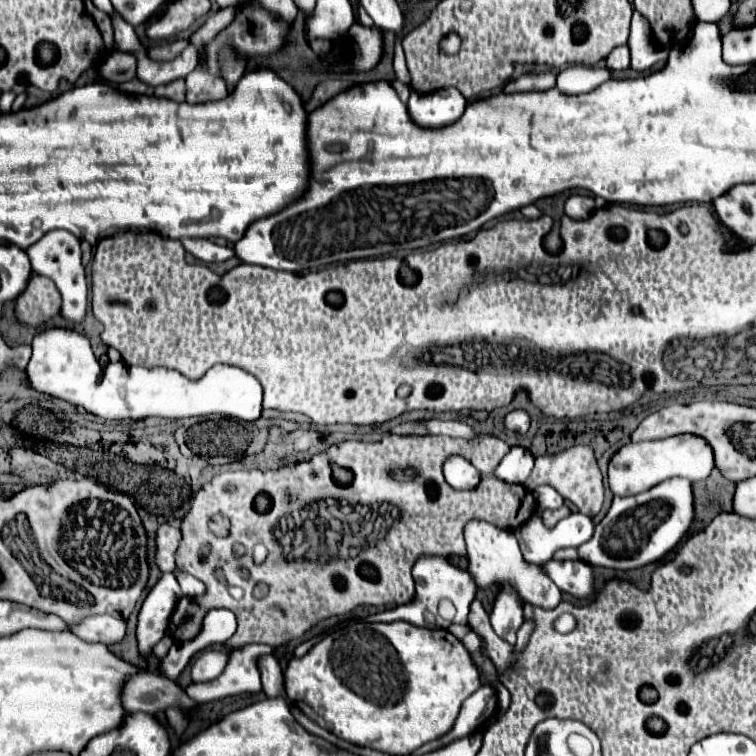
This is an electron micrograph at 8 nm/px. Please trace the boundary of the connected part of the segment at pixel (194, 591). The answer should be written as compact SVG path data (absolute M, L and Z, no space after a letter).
M188 573L175 574L175 576L185 596L195 597L205 593L205 585Z

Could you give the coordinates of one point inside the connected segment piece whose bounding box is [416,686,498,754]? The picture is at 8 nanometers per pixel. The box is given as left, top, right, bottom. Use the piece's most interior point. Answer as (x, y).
(477, 708)

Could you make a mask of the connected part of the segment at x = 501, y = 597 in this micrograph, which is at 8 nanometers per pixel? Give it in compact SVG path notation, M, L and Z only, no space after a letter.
M502 586L500 594L496 596L494 608L490 612L490 622L492 622L494 632L502 640L506 640L508 644L516 642L516 632L524 622L522 602L520 602L520 596L516 594L516 590L512 590L510 586Z

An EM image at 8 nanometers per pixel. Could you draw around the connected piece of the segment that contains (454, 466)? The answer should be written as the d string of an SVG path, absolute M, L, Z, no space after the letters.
M452 456L444 464L444 476L450 486L458 490L470 490L478 485L478 470L464 458Z

